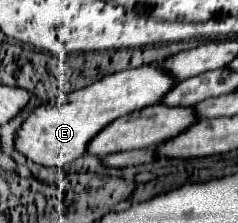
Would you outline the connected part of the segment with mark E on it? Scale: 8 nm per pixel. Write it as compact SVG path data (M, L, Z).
M146 64L132 70L122 70L102 80L90 84L84 90L76 90L72 94L60 96L48 104L38 106L22 124L18 132L18 150L26 154L32 162L44 166L64 166L86 152L90 140L112 124L116 118L126 116L130 112L160 104L160 96L174 88L176 78L170 72L156 64Z

